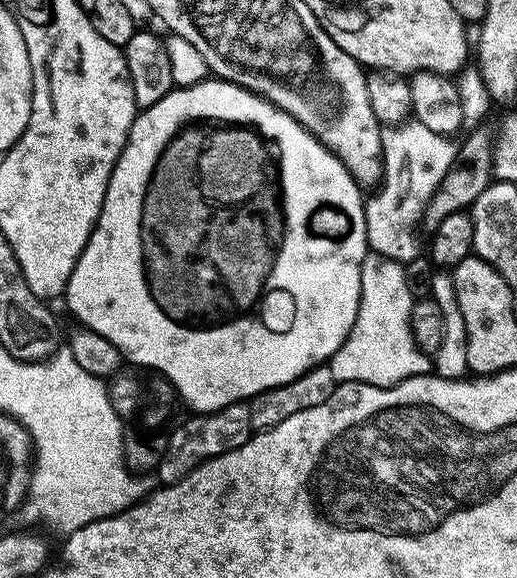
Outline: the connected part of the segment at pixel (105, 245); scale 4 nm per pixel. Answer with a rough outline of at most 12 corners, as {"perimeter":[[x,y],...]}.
{"perimeter":[[216,76],[133,121],[63,302],[205,414],[328,363],[366,199]]}

